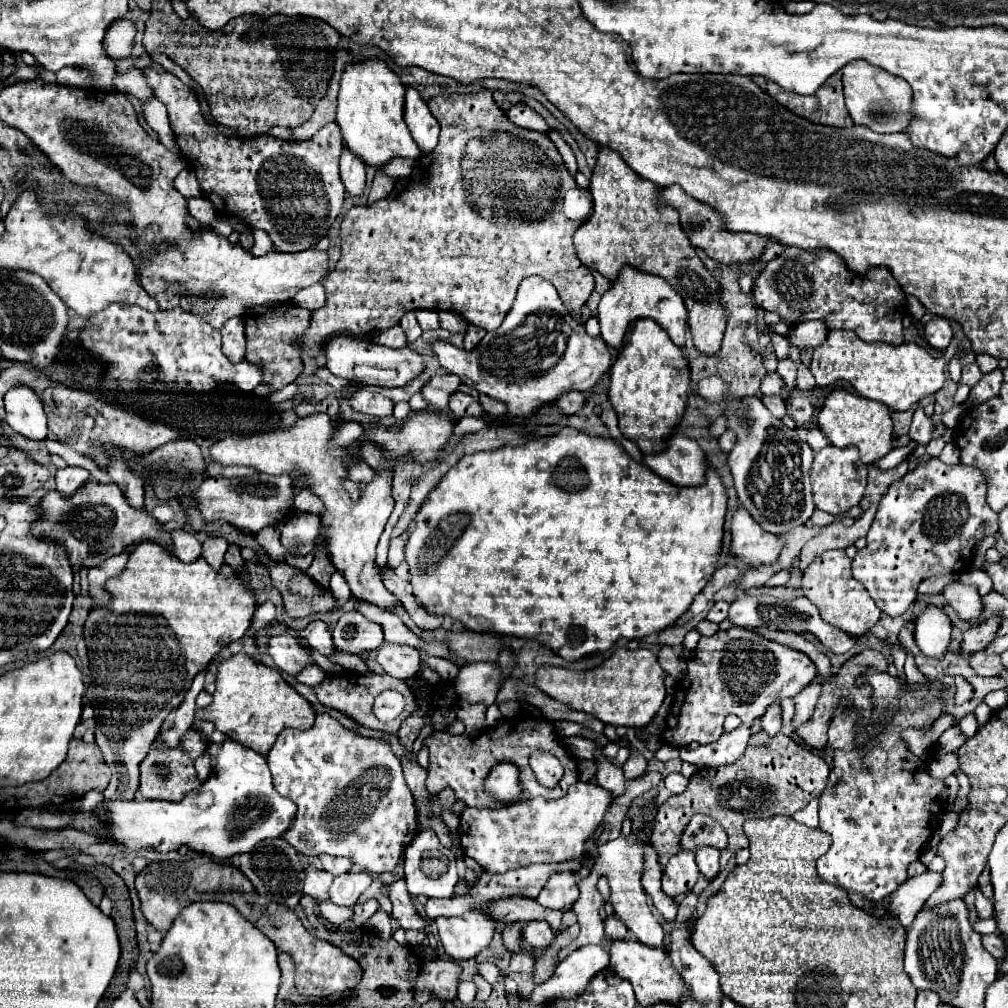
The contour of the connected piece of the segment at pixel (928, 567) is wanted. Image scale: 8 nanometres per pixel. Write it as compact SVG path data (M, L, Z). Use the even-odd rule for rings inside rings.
M929 458L913 472L907 472L901 482L893 482L881 498L877 516L867 532L867 546L853 560L853 576L863 582L869 596L887 616L901 616L911 602L917 600L917 586L931 576L961 574L971 568L973 546L987 534L999 530L997 514L985 502L987 478L975 466L947 466L939 458Z

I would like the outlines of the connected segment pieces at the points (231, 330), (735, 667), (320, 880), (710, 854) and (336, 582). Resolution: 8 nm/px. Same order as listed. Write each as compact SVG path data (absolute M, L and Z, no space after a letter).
M231 318L221 328L223 336L223 354L233 362L239 364L245 358L245 326L243 318Z
M729 628L709 638L703 636L693 660L687 662L685 678L677 682L663 740L673 746L689 746L691 742L711 744L723 734L723 720L729 714L751 724L781 696L799 694L815 678L817 668L807 654L771 642L753 630Z
M313 866L307 868L305 874L307 874L307 878L305 878L305 890L303 892L315 900L321 900L321 902L329 900L329 886L333 882L333 874L329 874L329 872L325 874L323 870L319 872Z
M711 846L699 848L695 852L695 860L705 880L713 880L719 874L719 850L717 848L711 848Z
M333 574L333 578L331 578L331 592L333 592L333 598L335 598L335 606L333 606L333 610L341 610L345 604L347 604L347 600L351 598L351 590L349 590L349 586L347 586L347 582L341 578L341 574Z

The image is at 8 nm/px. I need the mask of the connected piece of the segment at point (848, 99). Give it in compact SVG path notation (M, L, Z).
M857 60L841 68L841 80L847 110L857 126L865 126L875 132L905 132L913 118L913 90L903 78L897 78L877 66L871 66L869 62Z

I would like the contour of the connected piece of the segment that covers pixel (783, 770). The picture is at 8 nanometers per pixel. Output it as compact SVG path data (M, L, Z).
M757 732L757 734L753 734L749 738L745 754L735 764L725 766L725 768L711 768L711 774L705 768L697 770L691 776L691 782L689 782L689 786L687 786L687 790L683 794L671 796L669 800L665 800L659 806L659 810L655 814L655 820L653 820L651 844L657 850L659 858L677 854L681 850L679 848L679 834L689 824L689 818L693 814L705 814L705 816L715 818L723 826L723 830L727 832L727 836L729 836L727 850L729 852L737 852L741 848L747 848L747 836L743 834L743 822L745 820L751 820L755 816L765 816L765 818L771 818L771 816L793 816L797 810L805 808L813 798L821 796L821 792L825 790L827 778L829 778L827 762L823 760L823 756L819 756L811 748L805 748L805 746L797 744L791 736L787 736L783 732L777 732L775 736L767 736L765 732Z

